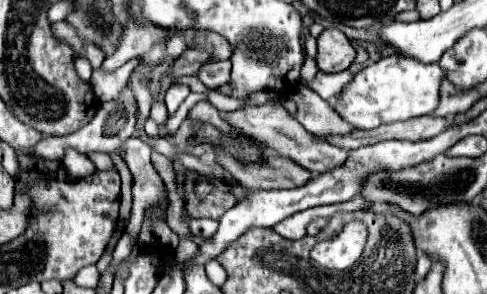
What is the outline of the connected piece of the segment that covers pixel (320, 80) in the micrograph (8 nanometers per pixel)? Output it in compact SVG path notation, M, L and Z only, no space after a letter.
M344 70L344 72L338 72L338 74L318 72L312 82L304 82L304 80L300 80L300 82L306 84L308 88L312 88L314 92L318 92L324 100L332 100L334 96L340 94L340 90L348 84L348 80L352 80L352 76L354 74L350 70Z

